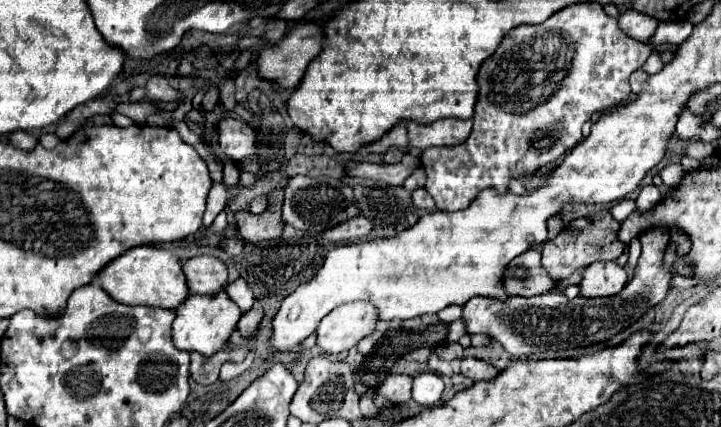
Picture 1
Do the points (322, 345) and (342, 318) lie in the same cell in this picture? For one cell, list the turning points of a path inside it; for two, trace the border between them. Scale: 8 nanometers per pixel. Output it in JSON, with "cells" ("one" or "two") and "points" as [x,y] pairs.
{"cells":"one","points":[[335,333]]}

